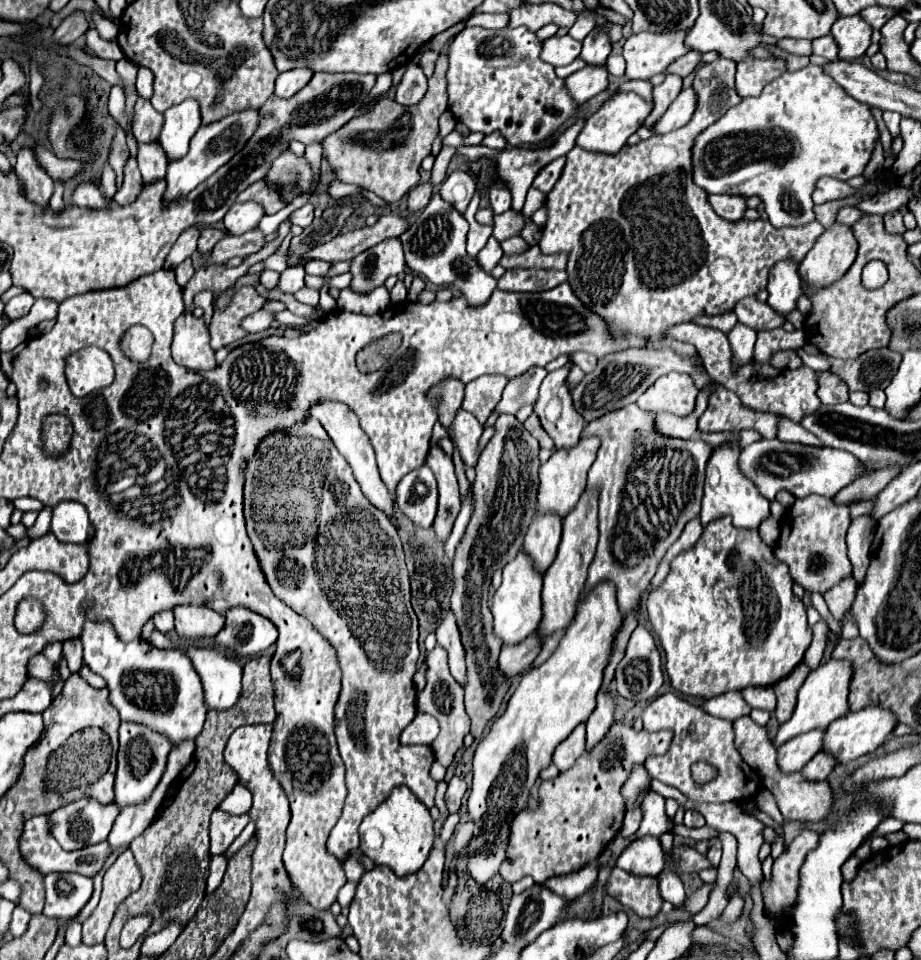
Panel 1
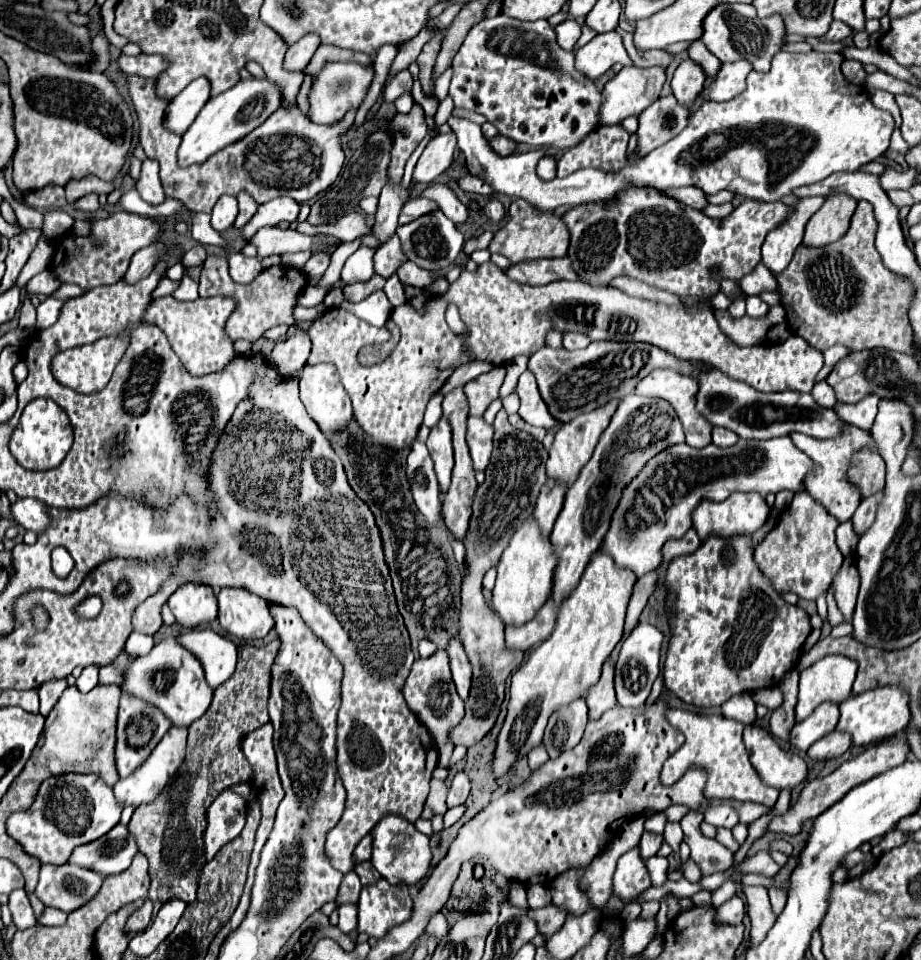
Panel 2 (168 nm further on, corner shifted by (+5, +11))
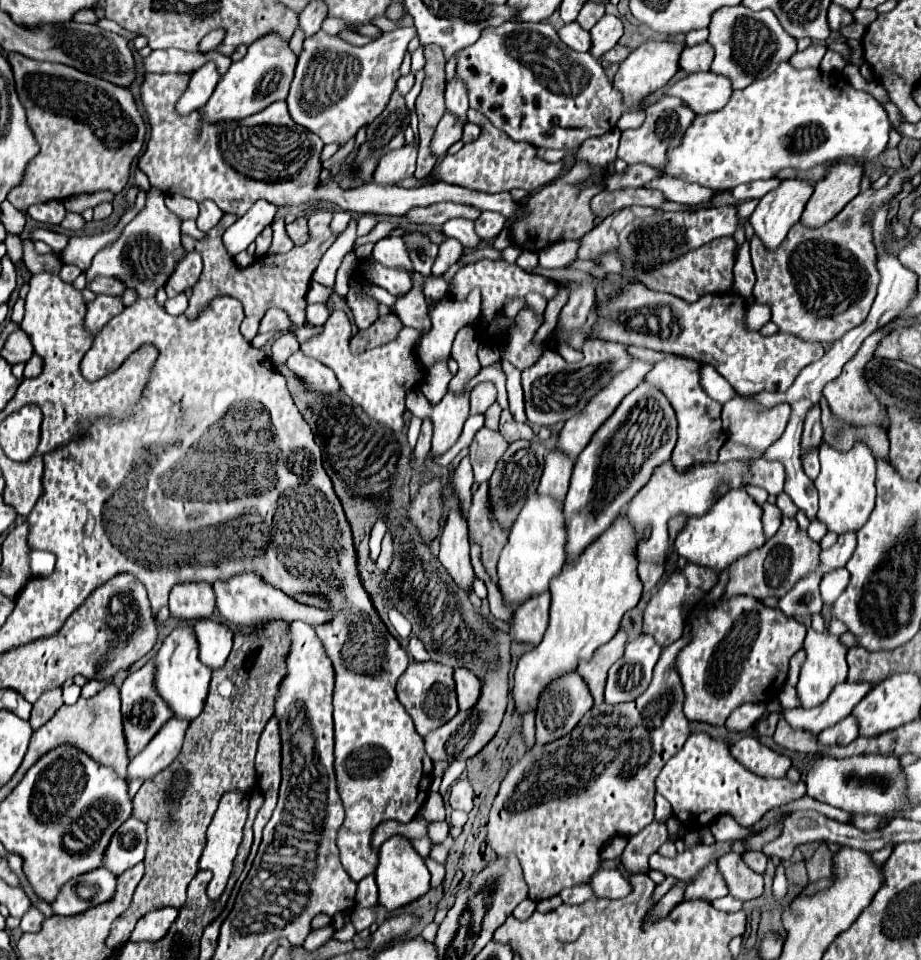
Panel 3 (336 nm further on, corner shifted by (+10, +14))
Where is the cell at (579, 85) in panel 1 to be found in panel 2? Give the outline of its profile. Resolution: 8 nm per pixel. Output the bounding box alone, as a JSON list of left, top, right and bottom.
[577,31,631,79]

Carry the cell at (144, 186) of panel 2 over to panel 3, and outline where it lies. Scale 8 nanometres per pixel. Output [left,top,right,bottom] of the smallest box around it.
[84,186,184,298]

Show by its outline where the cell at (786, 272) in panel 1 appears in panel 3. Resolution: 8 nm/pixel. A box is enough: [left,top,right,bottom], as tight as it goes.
[750,180,814,250]

